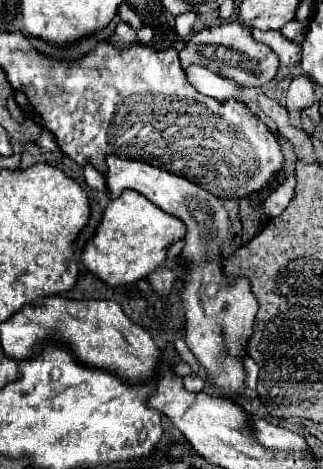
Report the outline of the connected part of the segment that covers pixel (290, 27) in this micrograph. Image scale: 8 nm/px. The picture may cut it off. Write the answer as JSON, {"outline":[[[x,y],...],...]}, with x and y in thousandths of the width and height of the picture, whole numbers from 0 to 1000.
{"outline":[[[901,43],[876,55],[876,77],[913,90],[932,90],[944,81],[944,55],[926,43]]]}

